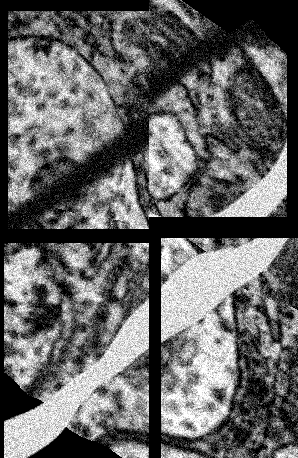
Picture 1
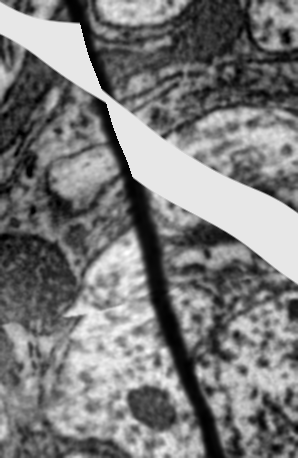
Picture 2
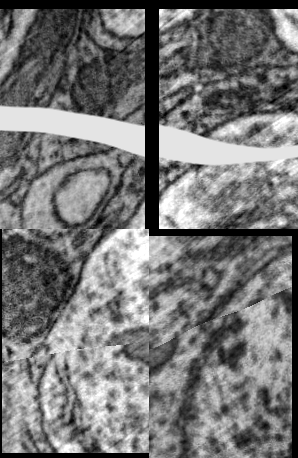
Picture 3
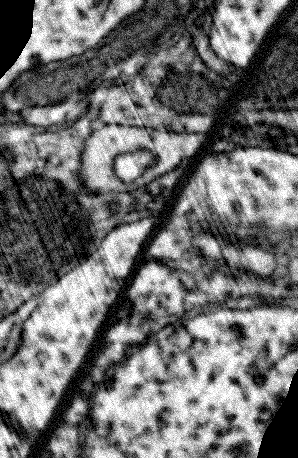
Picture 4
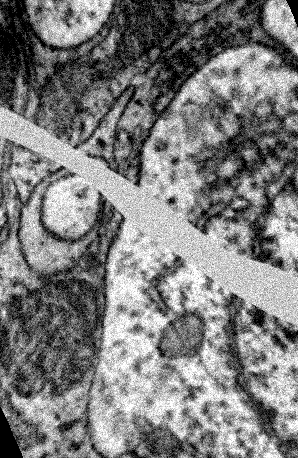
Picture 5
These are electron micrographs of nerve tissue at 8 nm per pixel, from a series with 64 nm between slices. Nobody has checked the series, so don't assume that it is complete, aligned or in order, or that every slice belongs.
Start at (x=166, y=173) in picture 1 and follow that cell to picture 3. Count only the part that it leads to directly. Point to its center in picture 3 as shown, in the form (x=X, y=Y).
(x=77, y=200)

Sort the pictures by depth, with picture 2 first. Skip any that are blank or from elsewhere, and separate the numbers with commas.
2, 4, 3, 5, 1

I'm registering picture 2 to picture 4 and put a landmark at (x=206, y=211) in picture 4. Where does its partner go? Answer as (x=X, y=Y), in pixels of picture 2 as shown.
(x=164, y=224)

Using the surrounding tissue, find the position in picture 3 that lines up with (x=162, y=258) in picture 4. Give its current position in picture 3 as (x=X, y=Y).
(x=171, y=282)

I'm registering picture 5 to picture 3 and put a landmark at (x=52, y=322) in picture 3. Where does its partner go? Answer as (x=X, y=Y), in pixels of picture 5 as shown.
(x=98, y=345)

